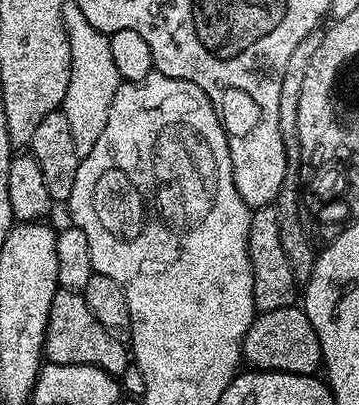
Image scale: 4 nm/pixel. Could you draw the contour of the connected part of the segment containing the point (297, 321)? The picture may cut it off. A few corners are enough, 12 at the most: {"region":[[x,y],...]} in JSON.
{"region":[[304,309],[260,311],[241,340],[253,370],[313,376],[319,336]]}

